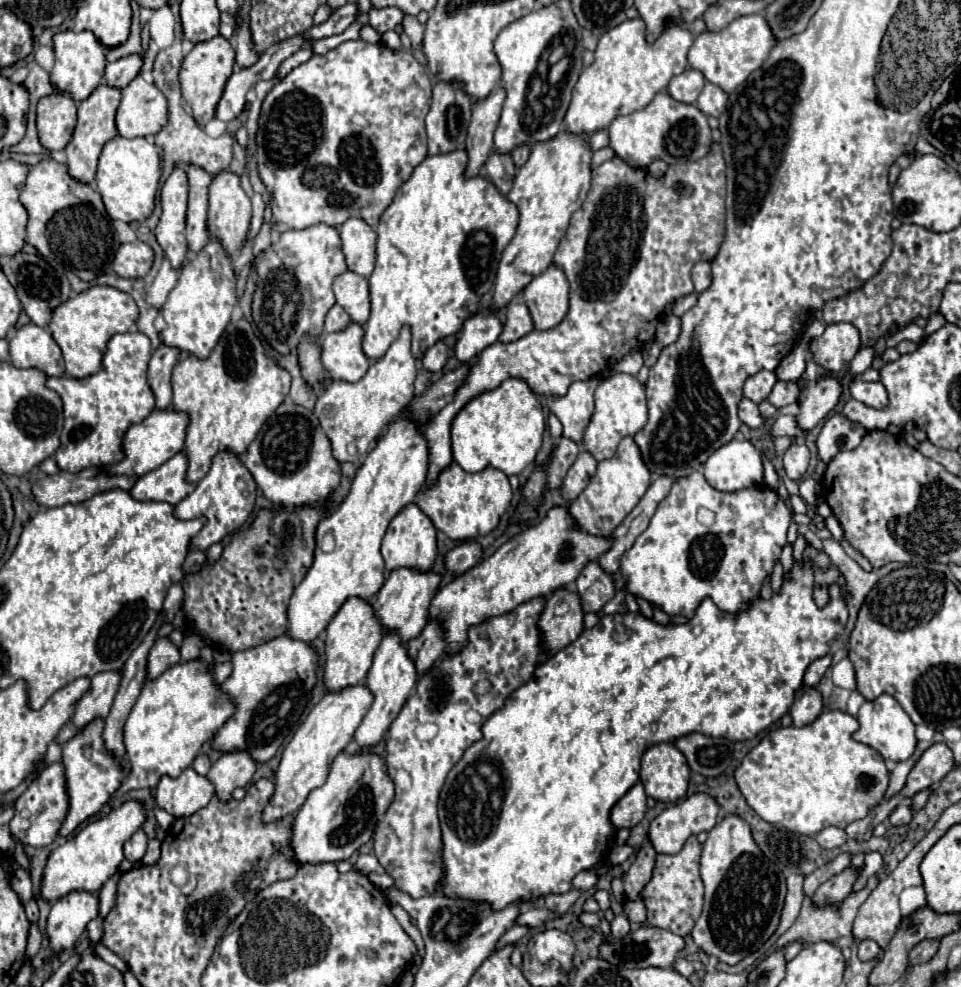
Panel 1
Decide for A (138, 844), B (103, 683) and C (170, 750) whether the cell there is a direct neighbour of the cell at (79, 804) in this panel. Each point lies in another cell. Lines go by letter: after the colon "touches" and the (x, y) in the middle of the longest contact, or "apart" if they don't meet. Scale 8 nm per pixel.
A: apart
B: touches (91, 721)
C: touches (120, 785)

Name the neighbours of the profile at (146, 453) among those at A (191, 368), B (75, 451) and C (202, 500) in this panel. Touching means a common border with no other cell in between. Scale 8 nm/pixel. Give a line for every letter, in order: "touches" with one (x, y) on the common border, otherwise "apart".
A: touches (187, 423)
B: touches (121, 441)
C: apart

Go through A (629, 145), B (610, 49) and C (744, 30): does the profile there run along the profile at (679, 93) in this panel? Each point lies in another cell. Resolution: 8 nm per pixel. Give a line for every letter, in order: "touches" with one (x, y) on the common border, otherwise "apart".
A: touches (677, 100)
B: touches (675, 75)
C: touches (699, 71)

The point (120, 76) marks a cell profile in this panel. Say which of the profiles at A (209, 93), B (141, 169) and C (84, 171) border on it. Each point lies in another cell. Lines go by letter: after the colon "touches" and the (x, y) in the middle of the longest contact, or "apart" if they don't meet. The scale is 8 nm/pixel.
A: apart
B: apart
C: touches (111, 86)

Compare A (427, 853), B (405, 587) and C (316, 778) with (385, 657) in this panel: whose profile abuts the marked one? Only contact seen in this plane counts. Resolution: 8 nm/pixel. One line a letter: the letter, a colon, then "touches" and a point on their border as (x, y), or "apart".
A: touches (403, 705)
B: touches (398, 636)
C: touches (365, 712)

